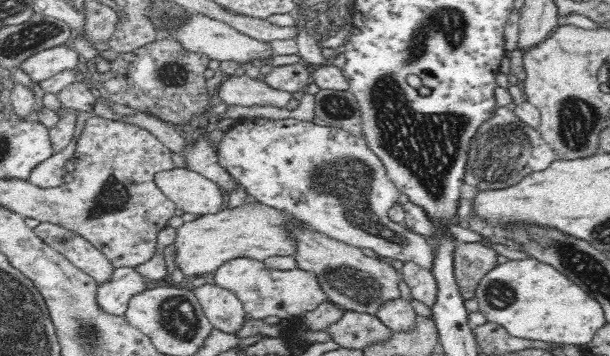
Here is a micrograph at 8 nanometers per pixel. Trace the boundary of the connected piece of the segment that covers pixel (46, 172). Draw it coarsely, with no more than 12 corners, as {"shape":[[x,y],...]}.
{"shape":[[78,136],[62,152],[38,164],[30,182],[40,188],[64,184],[64,168]]}

